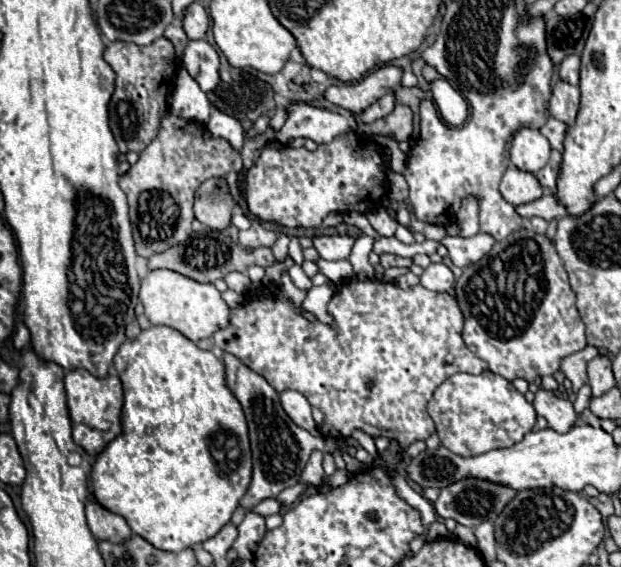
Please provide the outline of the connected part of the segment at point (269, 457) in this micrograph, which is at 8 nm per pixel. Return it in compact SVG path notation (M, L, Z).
M223 353L223 361L225 361L227 387L237 397L237 401L241 403L245 417L247 417L251 453L253 453L251 485L249 485L247 493L243 495L243 499L239 501L239 505L243 505L245 509L251 509L259 501L263 501L267 497L277 497L283 489L297 485L301 479L301 473L303 473L303 469L305 469L305 465L307 465L307 461L315 449L329 453L336 447L343 450L349 446L347 442L345 443L341 439L323 437L323 435L315 437L309 431L297 427L289 419L289 415L285 415L283 407L279 403L277 391L261 375L257 375L249 367L245 367L237 357L233 357L229 353Z

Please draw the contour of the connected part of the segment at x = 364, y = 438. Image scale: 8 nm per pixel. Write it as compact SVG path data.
M353 431L353 437L361 443L361 447L371 453L371 455L377 455L377 449L375 449L375 443L373 443L373 437L371 435L365 435L365 431Z

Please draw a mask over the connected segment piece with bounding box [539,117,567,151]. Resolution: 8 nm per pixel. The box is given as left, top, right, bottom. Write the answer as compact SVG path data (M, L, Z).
M549 117L549 119L547 119L547 123L545 123L539 131L549 139L549 143L551 143L551 147L553 147L553 149L563 151L563 137L565 137L565 129L567 129L567 125L565 125L565 123L561 123L561 121L559 121L559 119L555 119L555 117Z

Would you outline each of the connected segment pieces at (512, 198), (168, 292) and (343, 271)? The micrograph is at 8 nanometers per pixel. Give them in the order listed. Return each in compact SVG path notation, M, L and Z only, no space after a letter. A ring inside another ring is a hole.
M509 165L507 171L503 173L499 191L501 191L503 199L509 201L515 207L523 205L523 203L531 203L531 201L543 197L543 187L537 181L537 177L529 171L517 169L515 165Z
M157 269L147 273L147 277L141 281L141 293L139 299L145 307L145 315L151 321L151 325L167 325L183 333L193 343L211 337L221 327L229 325L231 309L223 301L221 293L211 283L197 283L193 279L187 279L175 271Z
M319 259L317 261L317 267L335 285L341 285L341 283L345 283L345 281L351 279L351 263L347 259L341 259L341 261L325 261L325 259Z

